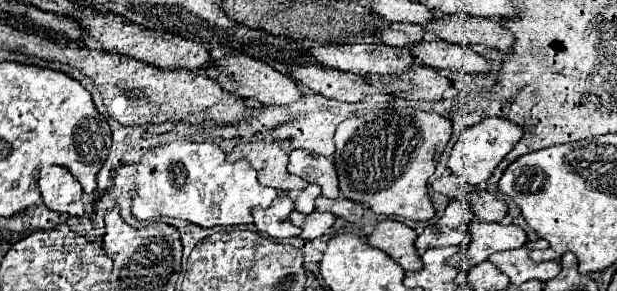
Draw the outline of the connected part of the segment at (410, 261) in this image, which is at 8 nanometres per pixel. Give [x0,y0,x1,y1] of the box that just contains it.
[368,221,422,271]

